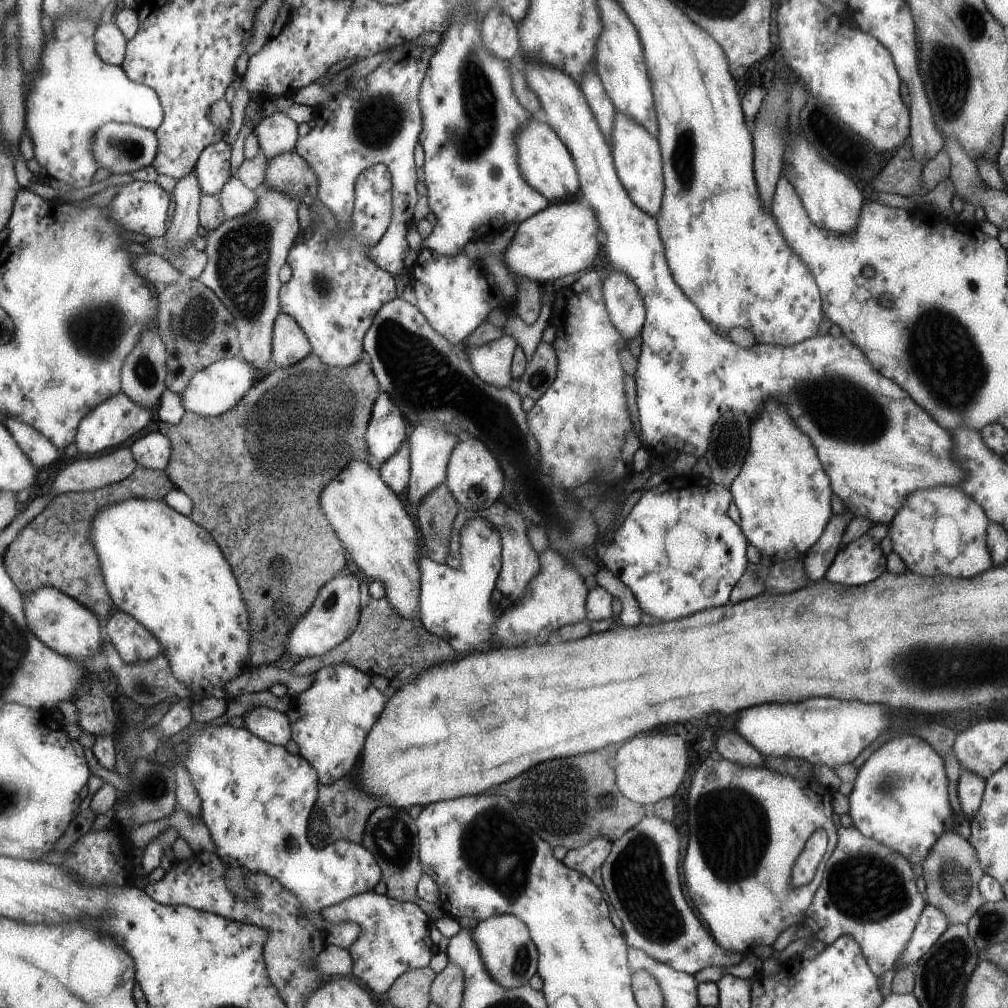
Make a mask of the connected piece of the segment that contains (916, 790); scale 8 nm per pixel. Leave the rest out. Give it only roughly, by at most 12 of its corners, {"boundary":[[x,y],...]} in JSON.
{"boundary":[[918,736],[864,762],[854,826],[922,867],[954,830],[940,754]]}

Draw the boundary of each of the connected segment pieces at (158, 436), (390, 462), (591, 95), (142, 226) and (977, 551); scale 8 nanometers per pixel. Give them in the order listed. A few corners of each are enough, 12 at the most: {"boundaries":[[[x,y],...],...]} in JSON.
{"boundaries":[[[159,431],[130,450],[137,465],[163,470],[172,442]],[[407,438],[378,469],[397,494],[409,487]],[[596,72],[580,78],[589,102],[607,143],[613,142],[617,116]],[[154,181],[122,185],[110,219],[128,232],[162,237],[170,194]],[[958,486],[910,493],[888,528],[914,574],[995,566],[988,516]]]}

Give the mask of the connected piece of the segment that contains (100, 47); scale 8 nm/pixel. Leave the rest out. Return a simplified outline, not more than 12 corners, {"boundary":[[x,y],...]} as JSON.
{"boundary":[[117,23],[99,26],[97,52],[110,65],[126,63],[126,36]]}

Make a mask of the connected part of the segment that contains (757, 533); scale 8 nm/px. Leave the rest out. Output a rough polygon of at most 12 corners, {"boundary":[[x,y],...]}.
{"boundary":[[781,403],[752,424],[728,488],[770,563],[803,559],[832,517],[829,475]]}

